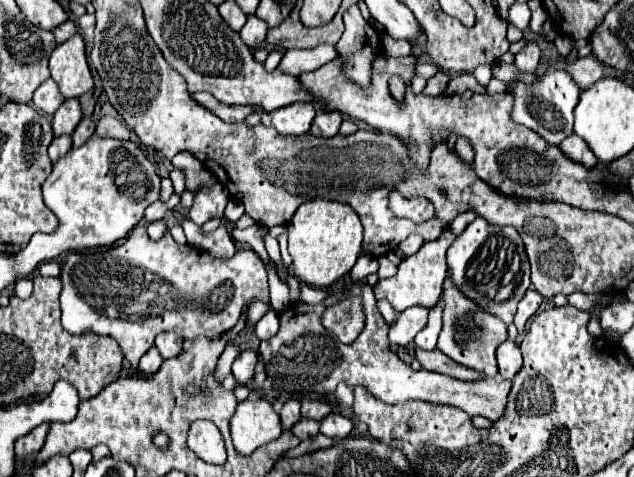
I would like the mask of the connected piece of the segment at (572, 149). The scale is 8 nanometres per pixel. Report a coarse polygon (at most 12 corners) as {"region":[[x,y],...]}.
{"region":[[569,135],[559,149],[571,161],[593,169],[597,157],[579,135]]}

